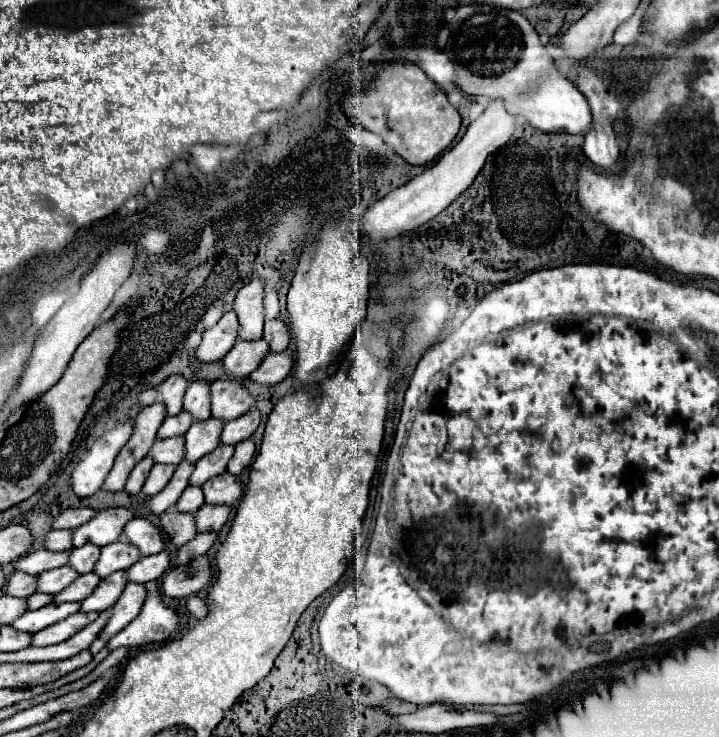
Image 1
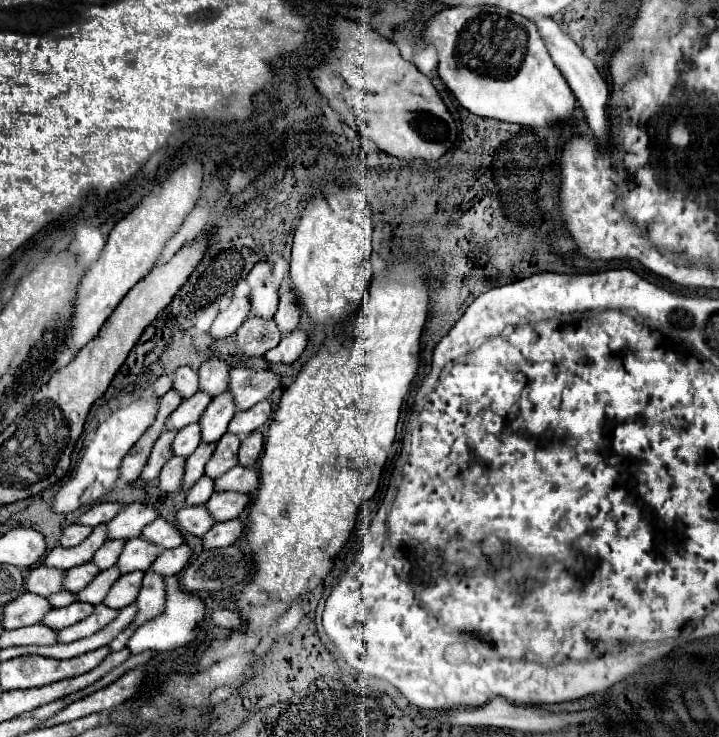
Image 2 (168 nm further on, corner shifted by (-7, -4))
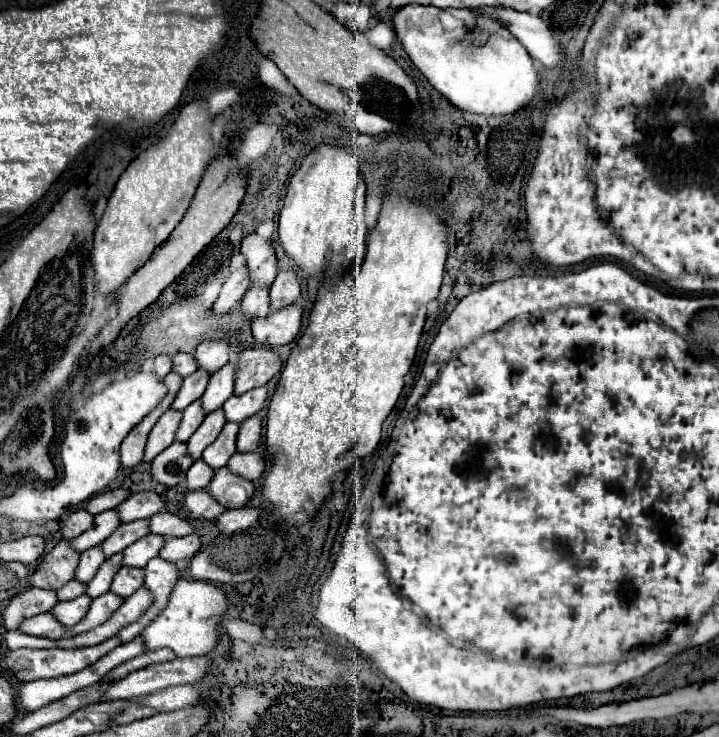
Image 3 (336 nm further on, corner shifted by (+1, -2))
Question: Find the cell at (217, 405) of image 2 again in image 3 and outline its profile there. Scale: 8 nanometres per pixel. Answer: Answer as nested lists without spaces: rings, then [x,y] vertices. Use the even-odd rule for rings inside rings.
[[[228,361],[222,369],[218,369],[212,375],[212,379],[210,379],[210,383],[208,383],[208,387],[202,395],[202,407],[206,409],[206,413],[212,413],[212,411],[220,409],[224,405],[224,401],[234,393],[232,391],[234,389],[234,379],[236,379],[234,375],[236,375],[234,361]]]

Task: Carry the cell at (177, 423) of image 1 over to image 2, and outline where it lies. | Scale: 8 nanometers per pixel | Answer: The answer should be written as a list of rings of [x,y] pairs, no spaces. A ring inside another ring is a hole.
[[[198,391],[192,399],[186,399],[180,403],[180,407],[168,417],[166,421],[166,429],[170,431],[180,431],[184,429],[188,423],[198,423],[202,413],[206,411],[210,399],[208,395],[204,395],[202,391]]]

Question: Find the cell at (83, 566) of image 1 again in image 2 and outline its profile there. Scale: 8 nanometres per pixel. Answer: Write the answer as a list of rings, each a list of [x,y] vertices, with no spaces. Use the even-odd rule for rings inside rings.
[[[106,541],[106,543],[96,551],[96,555],[92,557],[92,563],[94,563],[100,571],[110,569],[110,567],[118,561],[118,555],[120,555],[120,551],[122,551],[122,545],[124,545],[124,541]]]

